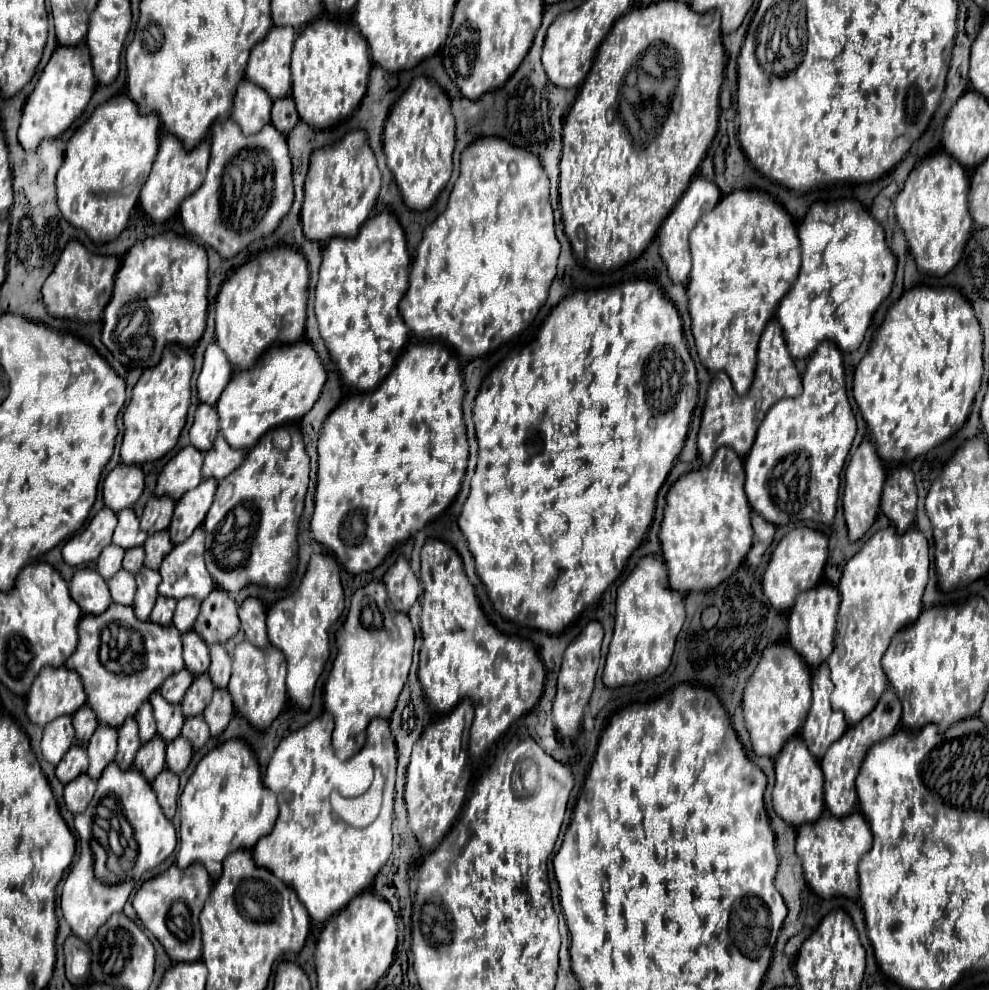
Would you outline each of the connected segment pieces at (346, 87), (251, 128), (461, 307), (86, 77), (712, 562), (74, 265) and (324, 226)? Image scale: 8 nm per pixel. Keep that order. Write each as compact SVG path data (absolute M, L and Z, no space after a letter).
M322 17L314 21L314 25L302 29L294 41L294 51L292 51L292 99L296 101L300 119L314 129L328 129L336 123L346 121L358 109L366 93L370 67L372 61L368 57L368 45L352 25Z
M244 79L242 85L238 85L230 119L242 127L242 133L254 135L264 125L270 123L270 109L272 109L272 101L270 97L266 97L262 87Z
M482 137L464 149L462 163L460 163L460 177L454 183L448 207L424 231L424 237L416 249L416 257L414 257L412 271L410 271L410 289L402 301L400 315L418 339L422 339L422 341L446 341L446 343L450 343L450 347L458 355L462 355L466 359L482 357L490 351L496 351L500 345L504 345L508 339L512 339L516 333L520 333L522 329L526 329L534 321L536 313L540 311L540 307L548 299L548 289L550 289L552 279L556 275L558 255L560 255L560 243L558 243L556 233L554 233L554 217L552 217L552 207L550 207L550 199L548 199L548 177L540 165L538 157L534 157L532 153L526 153L522 149L514 149L508 141L502 141L500 137Z
M84 43L78 47L58 47L50 57L42 77L38 79L36 89L32 91L32 95L24 105L22 123L18 131L18 141L22 143L22 147L26 151L36 151L44 139L56 139L66 129L70 129L70 125L88 107L94 89L96 89L96 79L92 73L88 47Z
M722 447L708 467L682 475L668 491L660 543L674 591L716 589L744 563L752 545L752 509L744 493L744 481L742 457L730 447Z
M70 241L66 245L54 273L42 287L46 311L56 319L76 319L82 323L94 323L102 319L104 307L108 305L114 289L114 277L118 271L118 259L108 255L94 255L82 243Z
M352 131L342 141L312 155L302 205L302 229L308 241L326 243L332 237L354 237L370 217L380 191L380 171L366 133Z

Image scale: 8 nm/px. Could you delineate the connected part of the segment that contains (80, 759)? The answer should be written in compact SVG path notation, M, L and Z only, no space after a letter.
M72 745L70 751L62 757L62 761L56 765L56 777L66 785L74 781L76 777L84 775L88 769L88 757L86 749L80 745Z

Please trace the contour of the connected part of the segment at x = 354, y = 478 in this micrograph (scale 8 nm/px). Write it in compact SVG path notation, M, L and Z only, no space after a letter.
M422 343L412 345L400 357L398 365L386 377L386 381L374 393L356 393L342 401L326 419L320 439L318 439L318 485L316 485L316 509L310 521L310 531L318 543L322 543L328 551L332 551L338 561L344 563L348 573L366 573L376 569L384 557L398 545L408 541L416 531L420 531L426 523L434 521L458 495L466 465L468 465L468 439L466 439L466 425L462 421L462 399L464 399L464 379L460 373L458 357L440 343Z

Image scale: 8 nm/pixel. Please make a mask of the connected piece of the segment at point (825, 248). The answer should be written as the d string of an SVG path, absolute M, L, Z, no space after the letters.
M840 199L832 203L814 203L798 227L802 249L802 267L790 293L778 305L778 321L784 329L784 341L794 359L806 359L822 341L832 341L842 353L854 353L872 321L880 303L890 295L896 257L886 245L882 225L856 199Z

